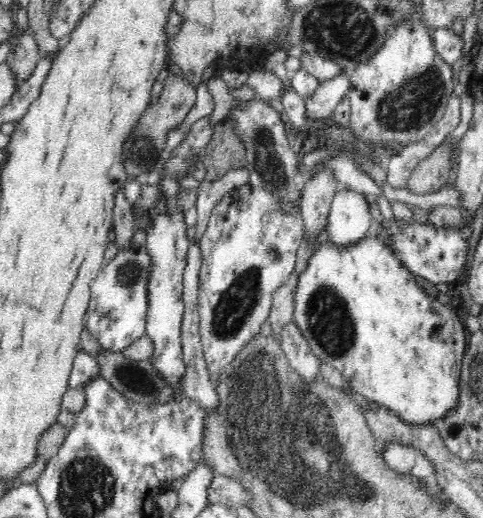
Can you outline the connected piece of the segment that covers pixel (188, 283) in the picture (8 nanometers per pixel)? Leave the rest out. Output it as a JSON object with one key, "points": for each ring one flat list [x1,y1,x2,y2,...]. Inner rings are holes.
{"points":[[191,240,187,252,187,265,183,277,183,303,184,313,181,323,181,341,182,354,185,362,185,377,183,377,183,395,185,397,196,401,206,411,213,410,219,405,219,396,216,389,212,386,209,379,209,372,207,371,207,364,205,361,205,354,202,348,202,339,200,338,199,326,199,273,201,270,201,248,199,242]]}

